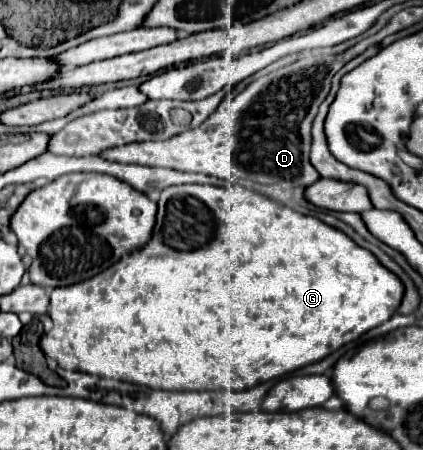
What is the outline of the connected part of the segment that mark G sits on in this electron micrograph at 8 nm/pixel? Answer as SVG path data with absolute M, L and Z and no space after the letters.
M182 184L170 186L160 192L156 226L152 238L140 250L134 250L120 258L116 264L98 272L96 276L82 280L74 286L54 288L50 294L50 318L54 322L48 334L42 334L40 348L46 356L48 367L62 378L62 370L86 372L102 378L124 380L130 384L142 384L160 390L248 390L262 382L280 378L302 366L322 360L340 346L360 338L364 332L386 322L400 306L404 296L402 282L384 268L372 252L356 246L344 232L320 222L318 218L298 214L270 198L246 190L242 186L202 186L202 184Z

